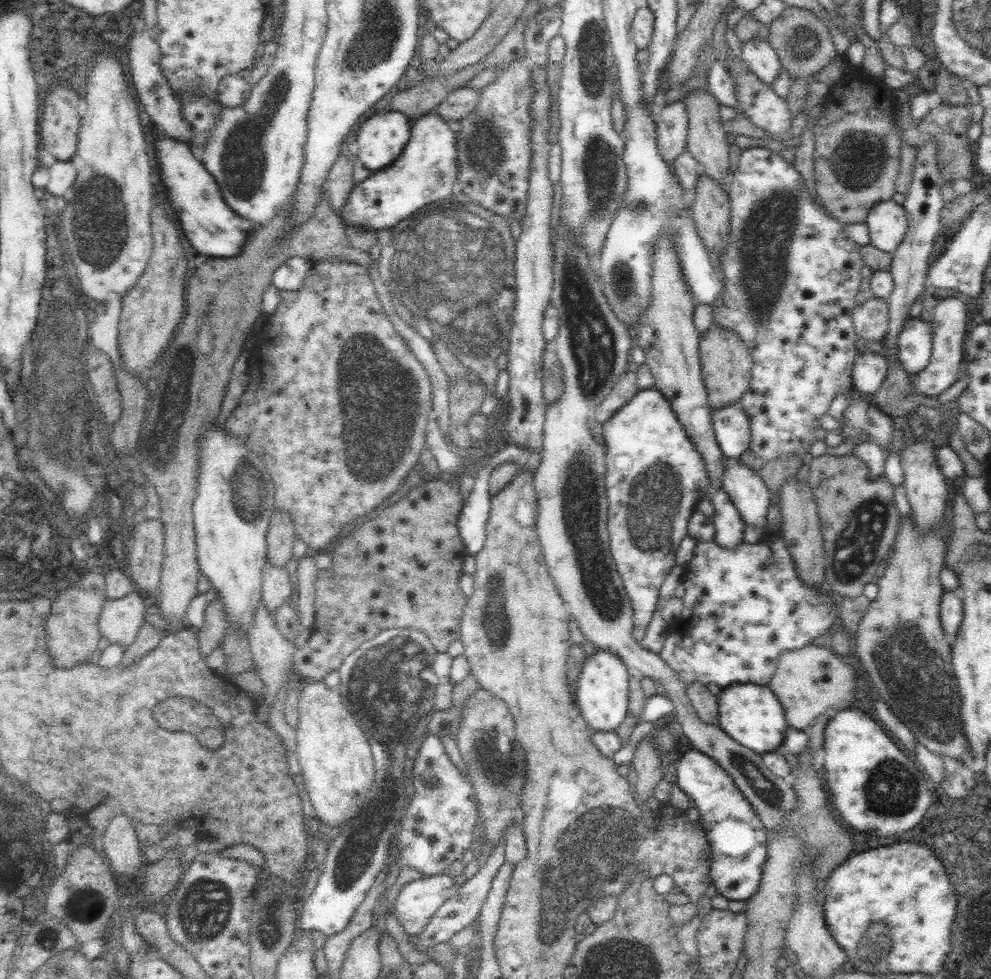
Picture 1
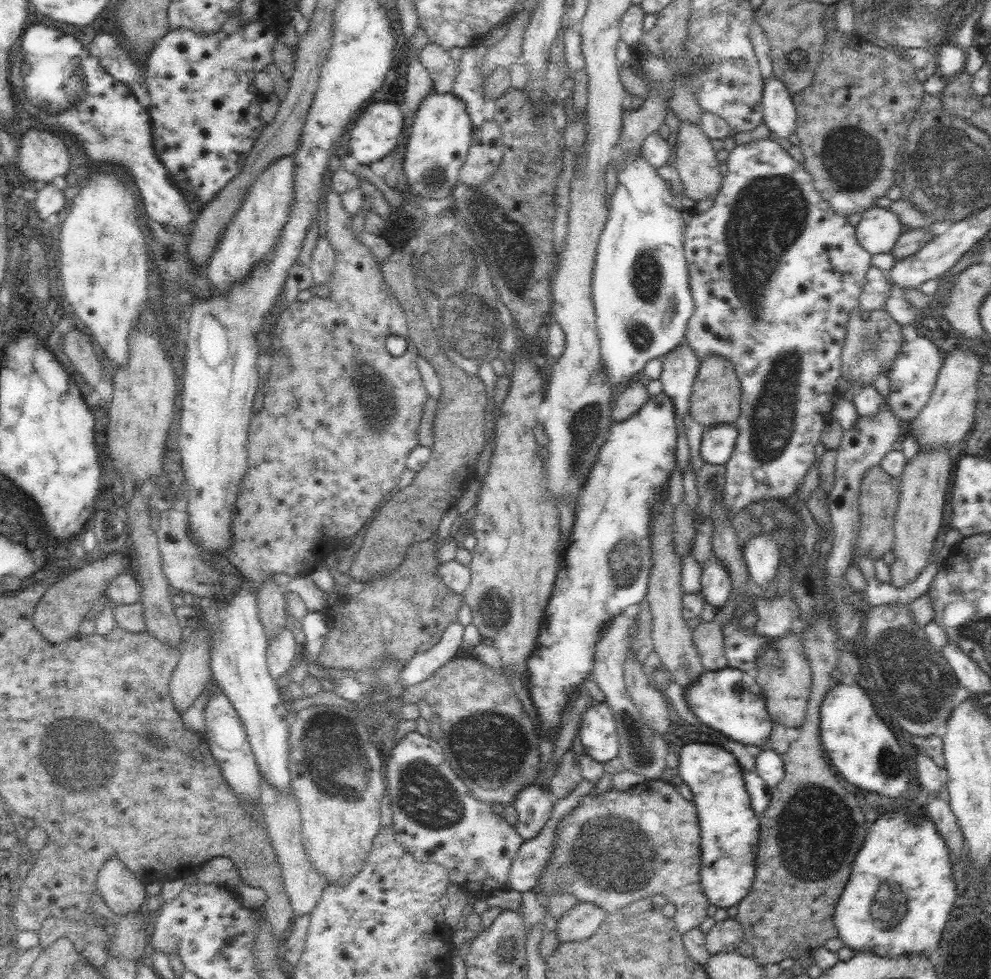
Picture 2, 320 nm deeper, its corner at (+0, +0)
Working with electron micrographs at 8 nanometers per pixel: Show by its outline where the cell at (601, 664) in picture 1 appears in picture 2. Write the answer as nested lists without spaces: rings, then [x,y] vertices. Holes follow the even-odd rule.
[[[607,702],[591,704],[580,721],[580,740],[584,751],[598,763],[611,761],[618,755],[618,728]]]

